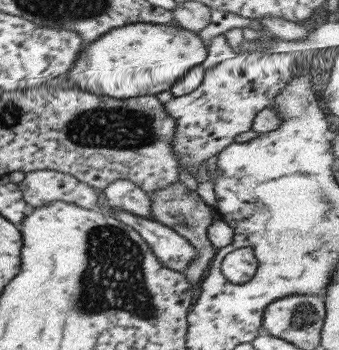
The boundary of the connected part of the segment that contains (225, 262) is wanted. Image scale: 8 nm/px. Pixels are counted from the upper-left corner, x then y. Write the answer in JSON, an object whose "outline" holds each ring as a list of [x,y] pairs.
{"outline":[[[250,247],[231,251],[224,256],[219,265],[222,277],[233,284],[247,282],[256,268],[257,261]]]}

